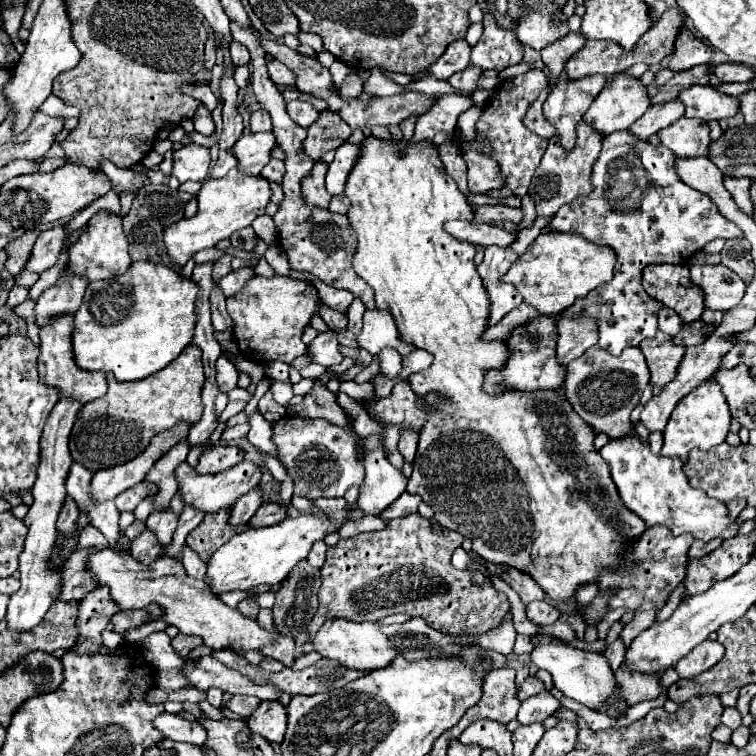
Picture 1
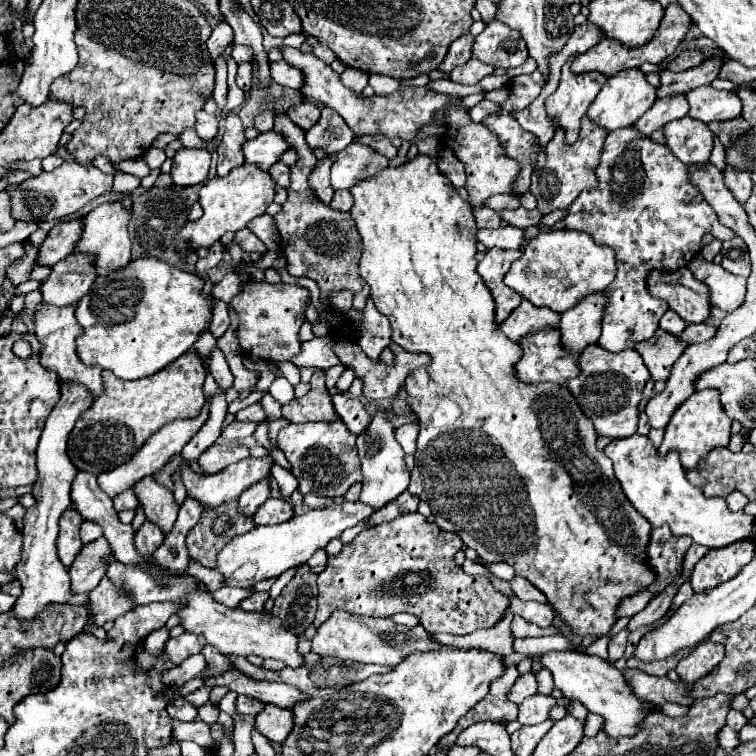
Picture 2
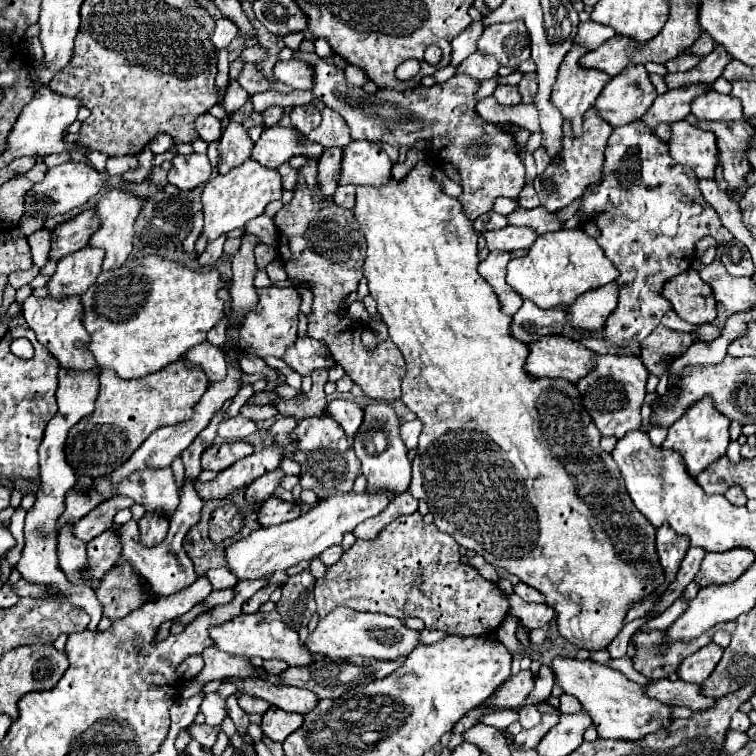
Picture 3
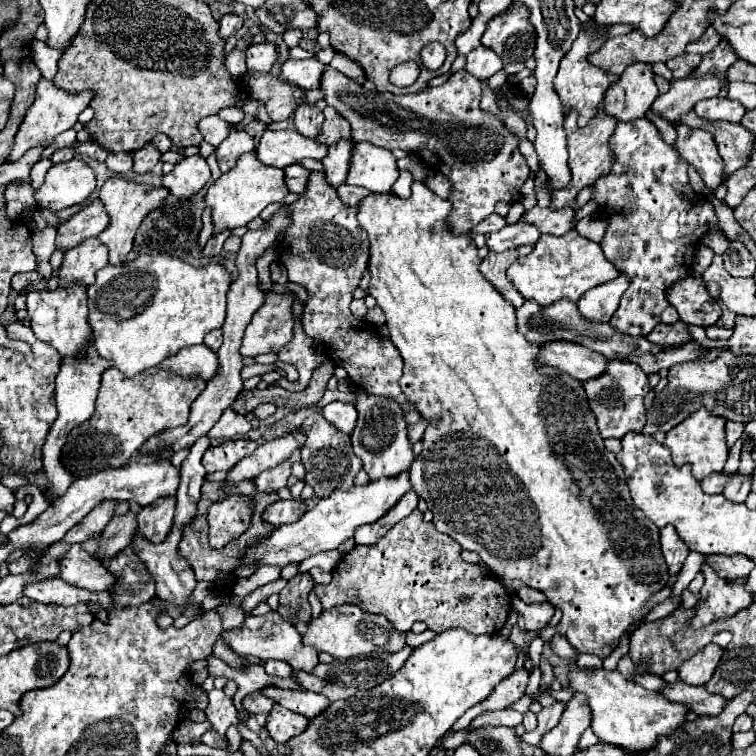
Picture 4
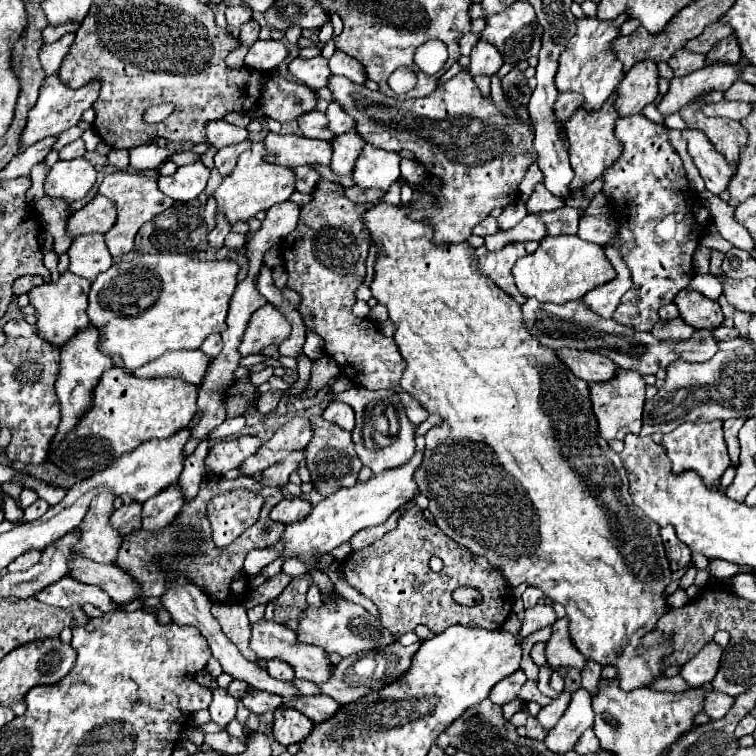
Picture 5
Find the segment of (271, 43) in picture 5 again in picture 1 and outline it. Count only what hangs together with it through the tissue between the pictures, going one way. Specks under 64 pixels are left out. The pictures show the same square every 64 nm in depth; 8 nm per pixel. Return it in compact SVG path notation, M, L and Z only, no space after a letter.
M232 42L230 44L230 56L232 56L232 62L236 66L242 66L242 64L248 64L250 62L250 54L248 54L248 48L238 44L238 42Z

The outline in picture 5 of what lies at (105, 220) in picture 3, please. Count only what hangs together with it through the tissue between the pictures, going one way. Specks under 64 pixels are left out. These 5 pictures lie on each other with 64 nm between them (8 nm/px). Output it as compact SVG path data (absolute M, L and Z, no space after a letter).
M114 172L114 174L104 176L104 180L100 184L100 194L114 202L116 214L118 214L116 224L104 234L104 240L106 240L106 246L112 254L112 258L122 258L124 254L128 254L134 246L134 236L140 230L140 226L144 222L152 220L162 210L166 210L168 206L172 206L172 202L174 202L172 198L168 198L160 190L156 190L154 178L146 178L140 174L128 174L128 172Z

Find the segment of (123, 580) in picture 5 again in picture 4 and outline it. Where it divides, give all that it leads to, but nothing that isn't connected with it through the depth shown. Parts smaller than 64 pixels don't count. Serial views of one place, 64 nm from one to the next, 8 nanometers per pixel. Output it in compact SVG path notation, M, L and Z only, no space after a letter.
M72 544L72 548L68 548L68 556L60 560L60 578L78 588L92 588L92 592L110 590L114 584L108 568L98 560L92 560L82 544Z

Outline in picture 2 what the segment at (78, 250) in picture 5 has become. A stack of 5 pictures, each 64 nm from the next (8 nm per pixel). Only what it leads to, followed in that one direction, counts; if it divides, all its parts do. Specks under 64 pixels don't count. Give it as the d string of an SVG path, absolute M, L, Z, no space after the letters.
M70 254L52 266L52 274L42 284L42 302L52 306L72 306L90 290L96 280L92 256Z

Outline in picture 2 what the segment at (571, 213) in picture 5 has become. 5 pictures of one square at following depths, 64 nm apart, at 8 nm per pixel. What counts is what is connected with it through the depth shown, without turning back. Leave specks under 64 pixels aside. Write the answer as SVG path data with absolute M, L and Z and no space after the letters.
M522 206L516 208L516 210L502 210L500 212L500 218L504 222L508 222L510 226L516 226L516 228L528 228L528 226L534 226L540 222L542 218L542 212L536 208L536 210L524 210Z

